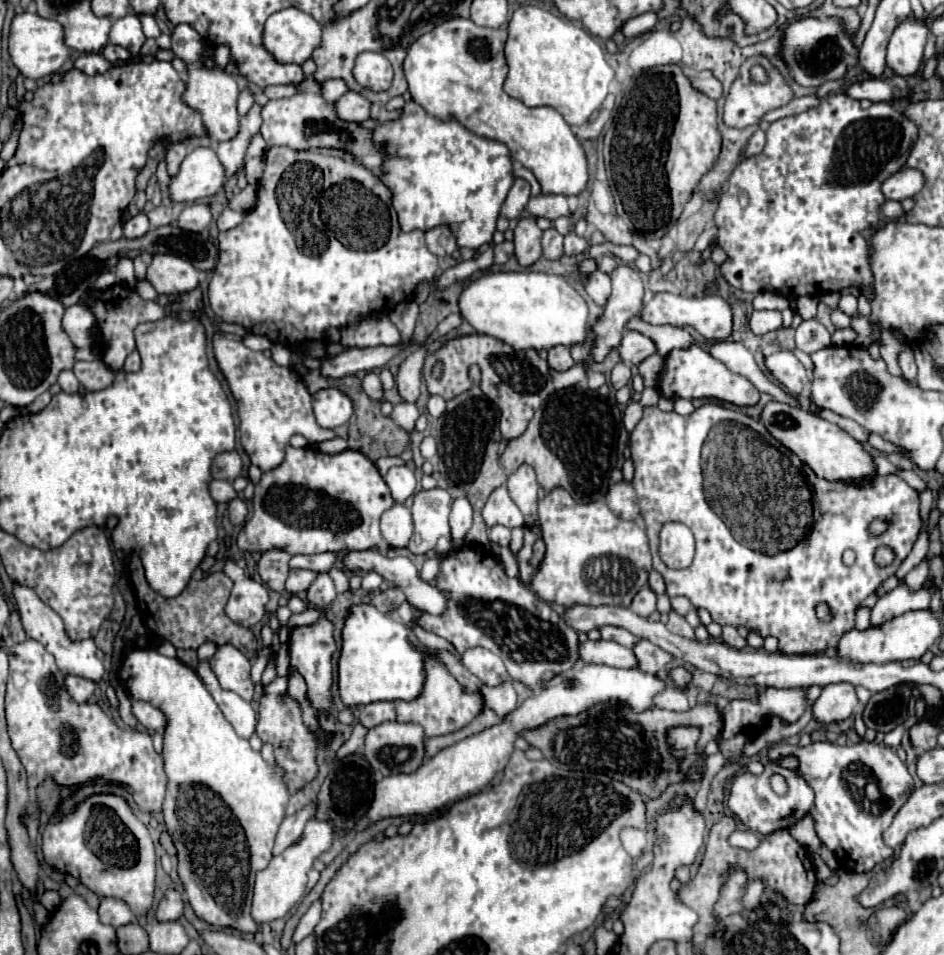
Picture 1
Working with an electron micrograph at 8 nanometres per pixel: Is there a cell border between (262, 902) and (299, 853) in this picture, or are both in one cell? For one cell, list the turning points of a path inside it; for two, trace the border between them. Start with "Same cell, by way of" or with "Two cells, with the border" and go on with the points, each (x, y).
Same cell, by way of (282, 878)

